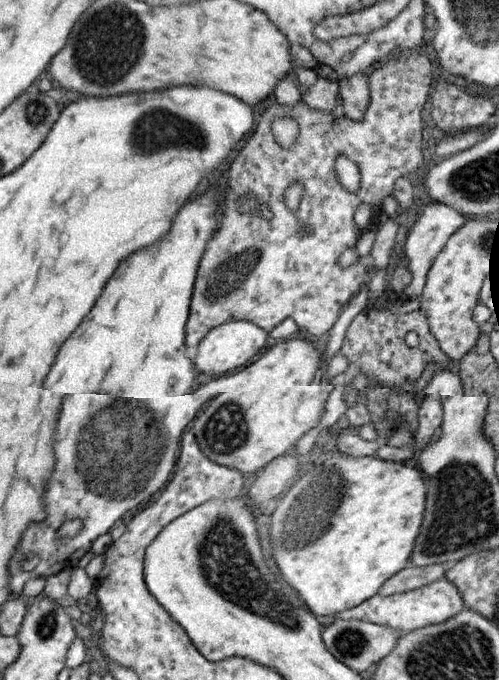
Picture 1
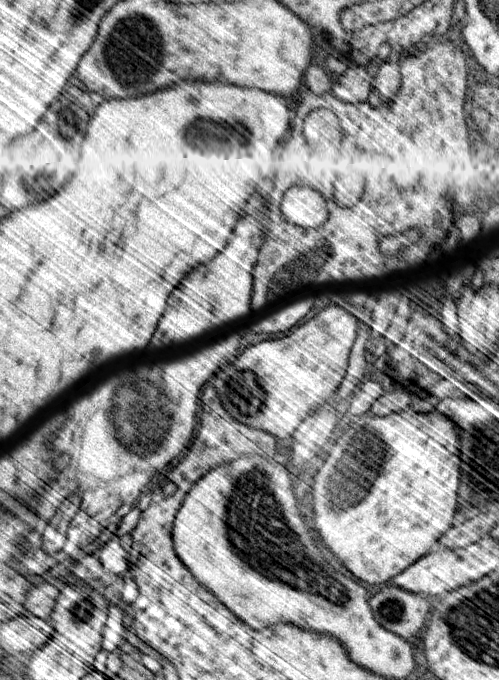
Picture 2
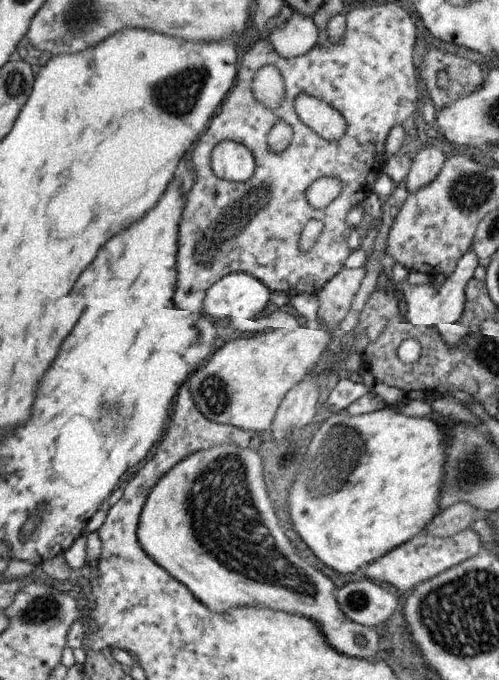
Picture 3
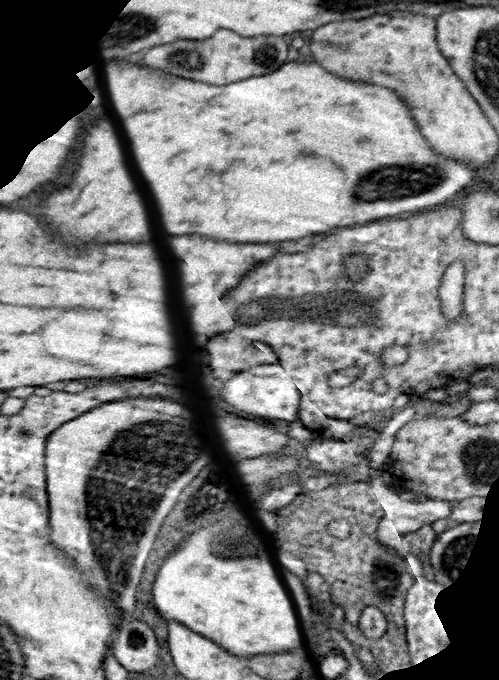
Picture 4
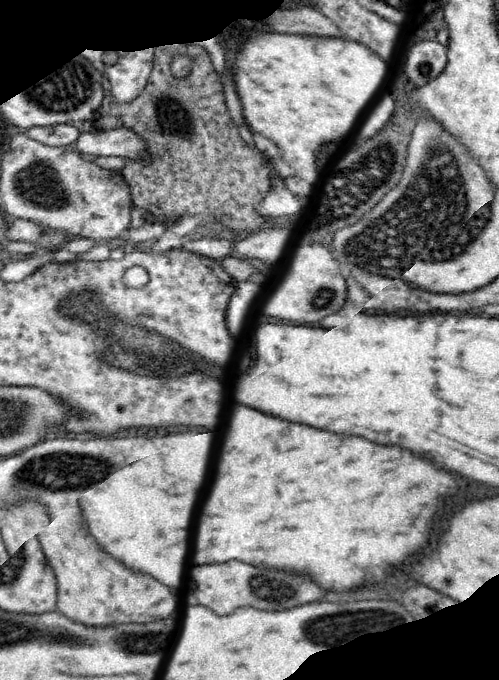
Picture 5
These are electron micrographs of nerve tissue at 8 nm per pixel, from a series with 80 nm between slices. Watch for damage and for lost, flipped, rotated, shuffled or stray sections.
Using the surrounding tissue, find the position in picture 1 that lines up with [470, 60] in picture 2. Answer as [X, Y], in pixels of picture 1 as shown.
[438, 69]

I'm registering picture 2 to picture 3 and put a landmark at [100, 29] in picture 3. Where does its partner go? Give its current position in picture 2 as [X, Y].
[150, 68]

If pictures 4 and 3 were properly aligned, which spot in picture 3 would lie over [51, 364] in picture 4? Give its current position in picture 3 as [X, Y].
[84, 494]

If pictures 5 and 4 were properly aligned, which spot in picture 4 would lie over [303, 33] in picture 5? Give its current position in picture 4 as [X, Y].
[292, 660]

